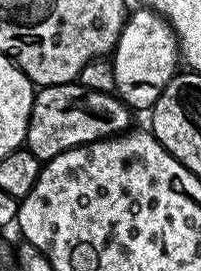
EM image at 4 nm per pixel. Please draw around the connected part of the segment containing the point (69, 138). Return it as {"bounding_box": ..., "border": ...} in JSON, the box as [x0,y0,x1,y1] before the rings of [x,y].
{"bounding_box":[25,83,132,163],"border":[[[77,83],[68,85],[44,85],[35,92],[32,103],[32,115],[28,119],[25,148],[36,155],[36,159],[43,163],[51,161],[56,155],[68,151],[72,147],[87,145],[93,141],[103,141],[105,137],[116,137],[131,128],[132,110],[114,93],[88,91],[88,87]]]}

